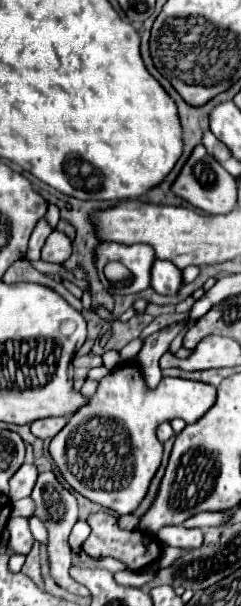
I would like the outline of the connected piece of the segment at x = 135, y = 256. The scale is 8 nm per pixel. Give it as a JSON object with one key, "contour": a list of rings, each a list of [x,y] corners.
{"contour":[[[104,242],[96,248],[96,256],[98,256],[100,280],[102,280],[102,268],[110,260],[122,262],[132,272],[132,284],[122,288],[120,294],[136,294],[150,286],[150,270],[152,270],[156,256],[152,248],[148,248],[146,244],[126,246],[126,244],[116,244],[116,242]]]}

